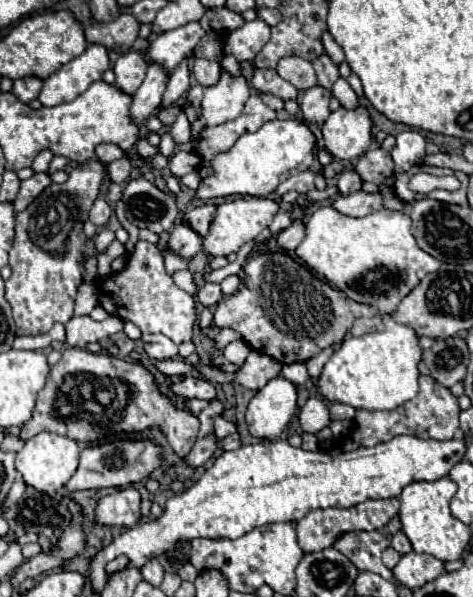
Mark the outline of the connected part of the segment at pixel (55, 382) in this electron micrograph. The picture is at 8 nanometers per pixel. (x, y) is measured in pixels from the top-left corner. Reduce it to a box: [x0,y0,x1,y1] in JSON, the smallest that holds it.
[20,348,198,458]

